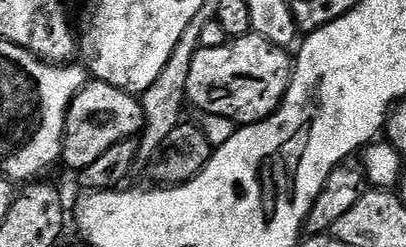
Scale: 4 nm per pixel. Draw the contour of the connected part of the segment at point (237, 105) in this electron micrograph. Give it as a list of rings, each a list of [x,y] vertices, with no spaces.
[[[248,32],[242,37],[227,40],[226,44],[211,49],[199,48],[192,59],[192,67],[188,67],[186,83],[186,99],[195,105],[202,115],[224,115],[224,119],[232,119],[235,126],[254,125],[265,117],[272,116],[282,105],[284,95],[290,86],[294,74],[294,61],[285,48],[274,45],[256,32]]]

